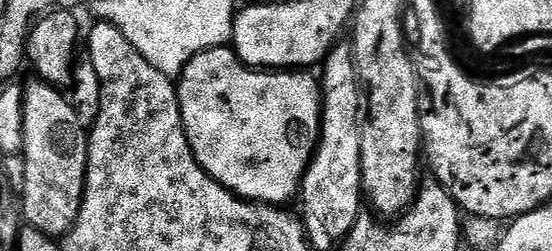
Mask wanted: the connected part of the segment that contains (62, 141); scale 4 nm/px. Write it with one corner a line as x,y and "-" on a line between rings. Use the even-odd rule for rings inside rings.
32,80
24,91
24,148
26,164
24,222
44,234
67,235
78,220
84,199
84,181
88,175
89,131
78,124
71,101
57,87

